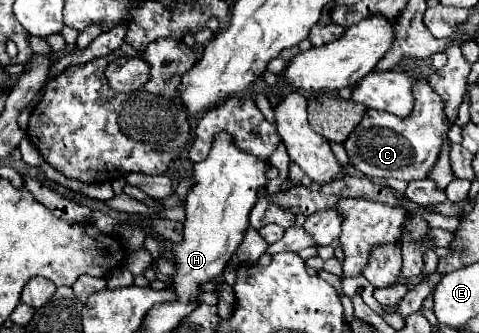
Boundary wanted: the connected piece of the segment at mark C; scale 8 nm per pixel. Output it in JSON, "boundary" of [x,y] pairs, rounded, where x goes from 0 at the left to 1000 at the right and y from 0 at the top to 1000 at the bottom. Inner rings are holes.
{"boundary":[[[864,228],[864,330],[848,354],[806,342],[793,330],[768,330],[756,366],[731,396],[718,426],[731,492],[777,541],[881,541],[914,486],[914,462],[927,426],[935,426],[935,354],[927,336],[927,300],[906,264],[894,258],[894,234]]]}

